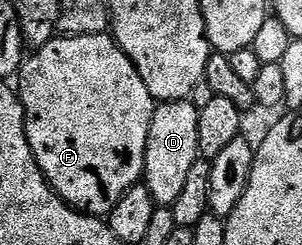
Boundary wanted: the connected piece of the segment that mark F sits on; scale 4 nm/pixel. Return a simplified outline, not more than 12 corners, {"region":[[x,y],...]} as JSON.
{"region":[[109,34],[49,39],[16,94],[75,211],[143,182],[156,100]]}

